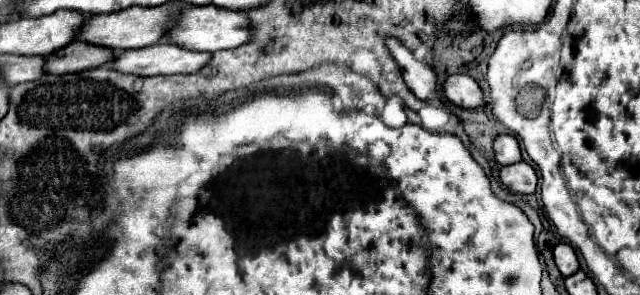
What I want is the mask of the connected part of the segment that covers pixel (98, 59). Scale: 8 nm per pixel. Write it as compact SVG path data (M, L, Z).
M72 41L64 49L58 49L56 53L52 53L52 57L48 57L48 65L44 65L44 71L50 75L78 73L92 67L100 67L112 59L114 55L110 49L102 49L82 41Z

